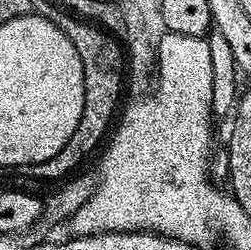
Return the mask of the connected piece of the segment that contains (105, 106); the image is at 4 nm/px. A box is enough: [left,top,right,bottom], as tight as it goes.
[28,19,124,182]

